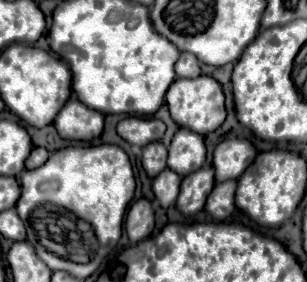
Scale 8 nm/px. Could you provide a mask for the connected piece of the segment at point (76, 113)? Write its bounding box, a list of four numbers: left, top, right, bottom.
[54,98,104,142]

